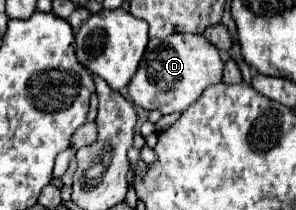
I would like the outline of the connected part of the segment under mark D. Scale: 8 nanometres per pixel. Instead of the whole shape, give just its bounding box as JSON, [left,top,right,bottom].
[128,35,224,115]

